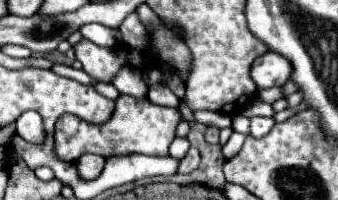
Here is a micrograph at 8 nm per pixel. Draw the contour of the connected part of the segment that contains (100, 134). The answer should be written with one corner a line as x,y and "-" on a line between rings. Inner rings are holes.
119,96
115,100
115,110
109,122
93,126
77,116
63,114
55,124
55,154
65,162
77,162
83,154
99,154
103,158
121,156
121,154
149,154
149,156
169,156
167,148
175,138
175,128
181,120
177,108
165,108
151,104
147,100
137,100
133,96

